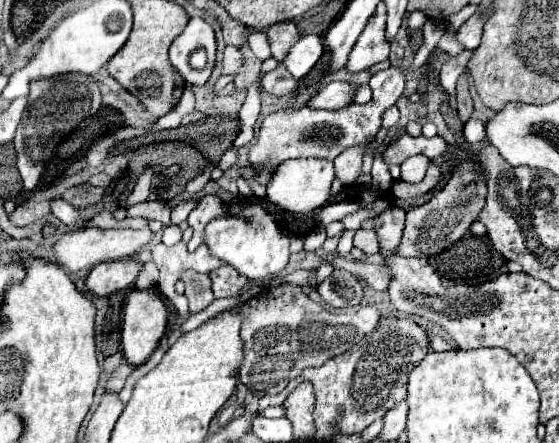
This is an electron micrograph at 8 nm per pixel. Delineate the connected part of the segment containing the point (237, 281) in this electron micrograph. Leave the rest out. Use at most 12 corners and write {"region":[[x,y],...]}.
{"region":[[224,264],[210,272],[216,298],[238,296],[246,278]]}

